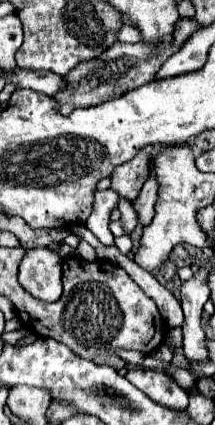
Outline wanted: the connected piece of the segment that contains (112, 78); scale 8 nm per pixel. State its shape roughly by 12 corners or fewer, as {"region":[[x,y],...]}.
{"region":[[179,20],[175,44],[151,52],[115,42],[63,76],[51,98],[63,116],[151,80],[183,46],[195,20]]}

